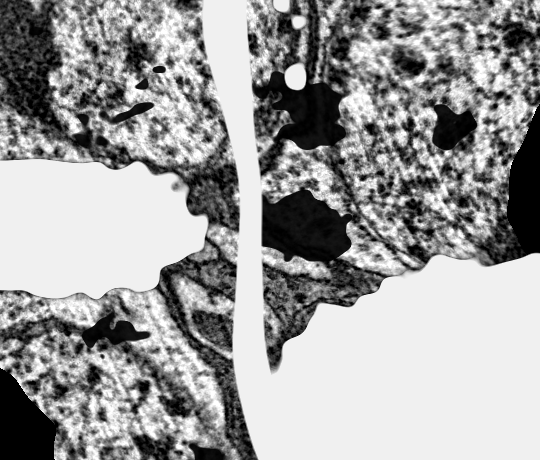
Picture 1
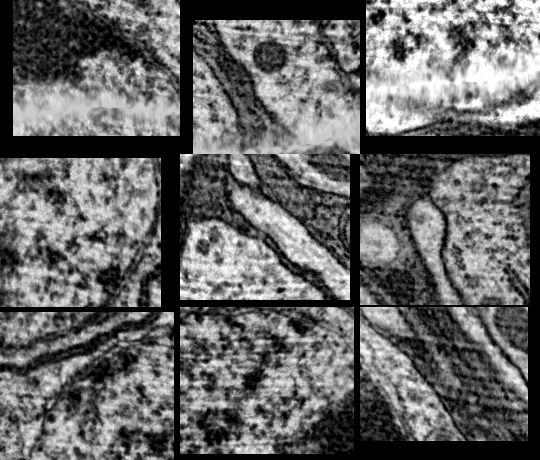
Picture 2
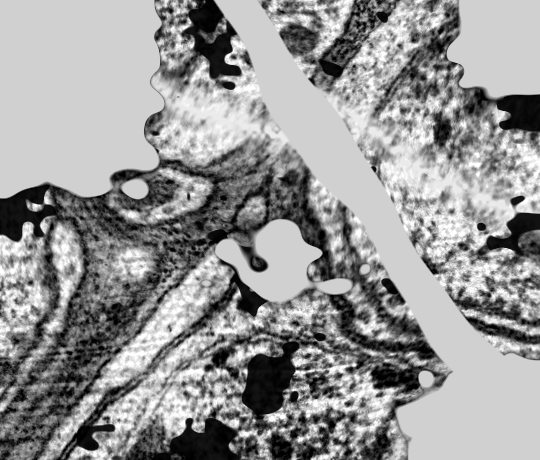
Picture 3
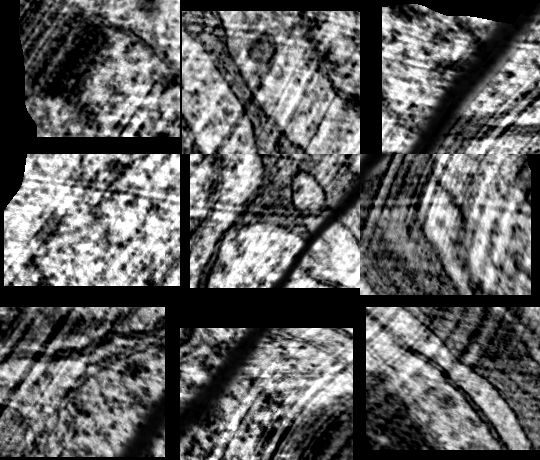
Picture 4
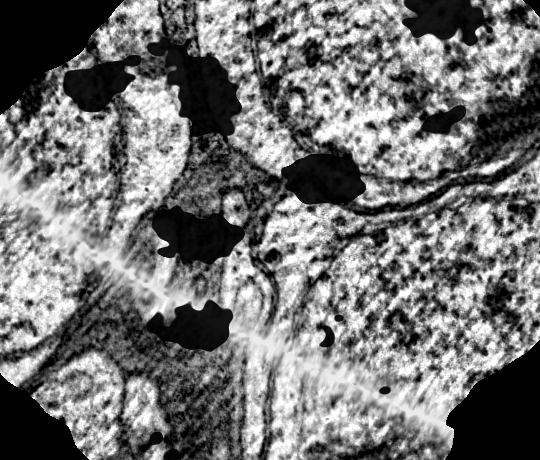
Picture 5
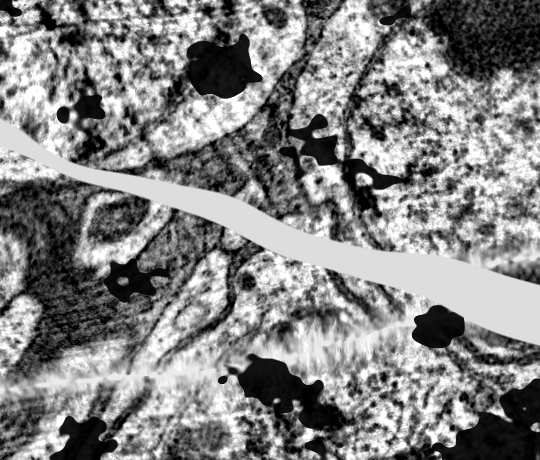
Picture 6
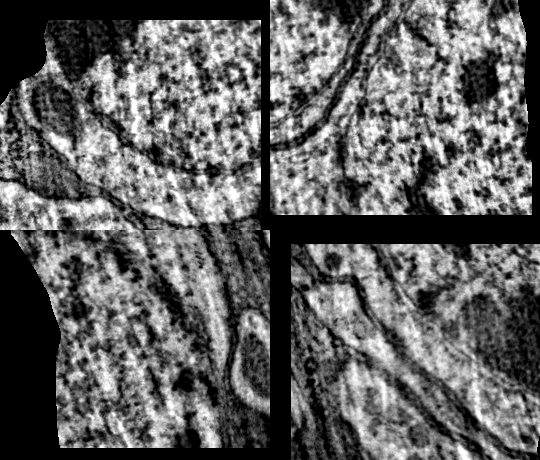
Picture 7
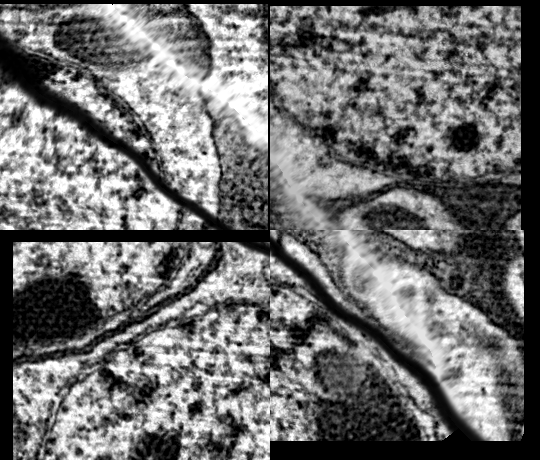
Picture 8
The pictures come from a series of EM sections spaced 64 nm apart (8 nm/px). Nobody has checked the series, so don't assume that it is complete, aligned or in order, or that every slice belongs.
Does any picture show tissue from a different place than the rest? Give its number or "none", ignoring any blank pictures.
none

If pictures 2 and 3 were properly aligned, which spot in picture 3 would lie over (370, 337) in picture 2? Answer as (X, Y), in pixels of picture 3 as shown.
(148, 386)

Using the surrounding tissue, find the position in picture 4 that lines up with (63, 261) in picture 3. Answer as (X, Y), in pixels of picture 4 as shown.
(429, 208)

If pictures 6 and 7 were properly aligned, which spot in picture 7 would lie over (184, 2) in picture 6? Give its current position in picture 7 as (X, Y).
(71, 285)

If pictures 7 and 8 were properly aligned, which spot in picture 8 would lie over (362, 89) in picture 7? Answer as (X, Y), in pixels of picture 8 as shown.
(166, 325)

